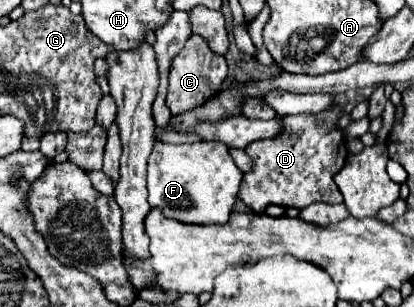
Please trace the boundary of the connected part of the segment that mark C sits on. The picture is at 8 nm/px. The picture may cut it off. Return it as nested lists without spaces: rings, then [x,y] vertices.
[[[191,35],[179,55],[171,63],[169,71],[169,91],[167,91],[167,107],[173,115],[179,115],[181,111],[189,111],[197,105],[201,105],[207,97],[215,95],[221,89],[223,79],[227,77],[227,63],[223,55],[213,53],[207,47],[207,41],[199,35]]]

